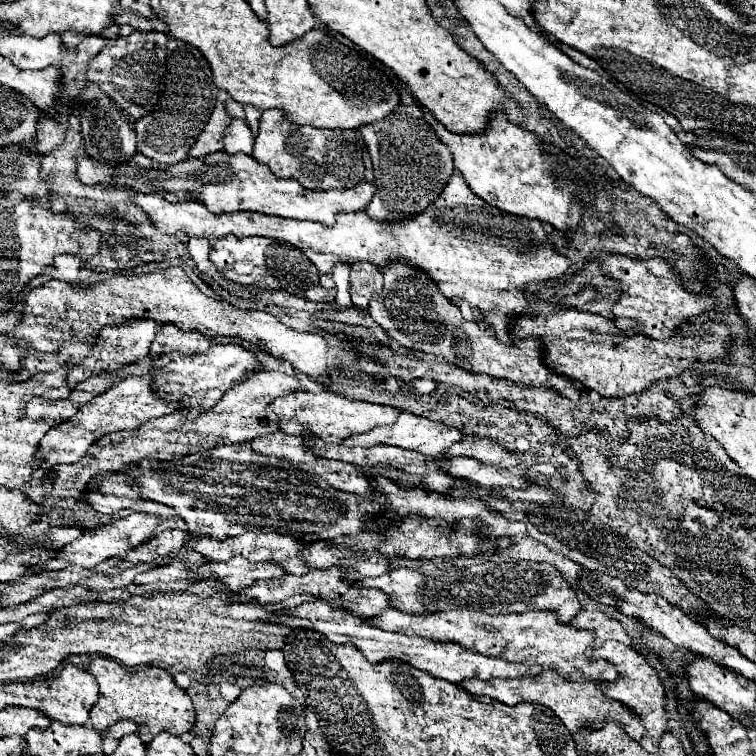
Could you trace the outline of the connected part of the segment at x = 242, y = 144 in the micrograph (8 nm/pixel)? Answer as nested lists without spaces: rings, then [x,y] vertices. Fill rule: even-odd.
[[[233,119],[231,125],[225,131],[225,153],[235,155],[235,153],[253,153],[253,133],[243,121]]]

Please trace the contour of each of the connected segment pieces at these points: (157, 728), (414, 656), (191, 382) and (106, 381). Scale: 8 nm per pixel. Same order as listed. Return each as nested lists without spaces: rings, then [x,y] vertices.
[[[95,657],[89,665],[89,673],[95,675],[99,683],[99,701],[95,707],[91,707],[89,717],[95,729],[105,731],[115,721],[123,717],[135,719],[141,727],[137,729],[143,743],[151,741],[157,733],[169,731],[175,735],[183,735],[193,729],[195,723],[195,709],[191,703],[191,697],[181,689],[173,677],[163,669],[149,665],[149,673],[145,671],[127,671],[123,665],[109,657]]]
[[[313,601],[313,603],[303,603],[301,607],[289,609],[283,615],[285,623],[291,627],[303,627],[303,629],[313,629],[323,633],[327,639],[333,643],[351,643],[363,651],[363,655],[375,663],[383,659],[401,659],[405,663],[411,663],[413,667],[431,673],[433,677],[461,683],[465,679],[477,677],[477,679],[491,679],[491,677],[529,677],[529,675],[541,675],[543,671],[549,671],[551,667],[539,667],[539,665],[523,665],[523,663],[513,663],[505,661],[499,657],[489,657],[479,651],[469,651],[461,643],[445,643],[445,641],[435,641],[435,639],[425,639],[417,635],[405,635],[405,633],[395,633],[395,631],[383,631],[377,625],[369,623],[365,617],[359,619],[359,615],[347,611],[347,609],[335,609],[327,605],[327,601]]]
[[[213,343],[205,353],[183,355],[175,351],[171,355],[161,355],[157,361],[153,361],[153,375],[159,379],[159,391],[163,391],[163,399],[169,403],[179,401],[180,409],[188,409],[187,417],[196,419],[199,413],[215,406],[226,391],[244,381],[249,371],[259,367],[261,363],[255,351],[237,343]]]
[[[117,371],[91,375],[91,379],[81,381],[81,383],[77,385],[77,389],[81,389],[81,391],[91,391],[91,393],[103,393],[103,391],[107,391],[107,389],[115,383],[115,379],[117,379]]]

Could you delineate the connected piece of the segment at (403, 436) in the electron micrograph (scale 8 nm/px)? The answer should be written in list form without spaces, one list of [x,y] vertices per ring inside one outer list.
[[[403,411],[397,421],[393,425],[383,425],[383,427],[375,427],[371,429],[369,433],[363,433],[363,435],[357,435],[353,437],[357,445],[363,445],[363,447],[371,447],[371,445],[377,445],[377,443],[387,443],[387,445],[395,445],[395,447],[403,447],[403,449],[411,449],[411,451],[417,451],[421,455],[427,455],[427,457],[441,457],[453,443],[461,441],[465,435],[455,429],[455,427],[449,427],[445,423],[439,423],[439,421],[431,421],[427,417],[419,417],[415,413],[409,413],[409,411]]]

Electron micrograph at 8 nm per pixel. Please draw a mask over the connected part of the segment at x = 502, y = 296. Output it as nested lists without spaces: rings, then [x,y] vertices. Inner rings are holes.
[[[451,175],[439,199],[431,203],[431,209],[399,225],[373,221],[367,213],[343,213],[333,227],[255,211],[217,215],[197,199],[171,203],[159,193],[133,193],[131,201],[151,217],[151,223],[161,233],[187,233],[191,237],[205,235],[217,239],[229,233],[237,237],[271,237],[299,247],[321,273],[331,273],[335,261],[371,261],[375,265],[385,265],[395,259],[411,261],[411,265],[425,269],[431,279],[439,283],[443,295],[453,303],[467,301],[471,307],[477,307],[485,315],[485,321],[495,331],[497,339],[503,341],[509,341],[511,337],[509,325],[531,307],[523,291],[525,285],[563,277],[569,269],[569,259],[557,253],[551,245],[551,235],[547,235],[539,219],[523,219],[499,211],[477,197],[461,175]]]

